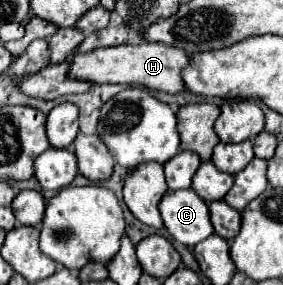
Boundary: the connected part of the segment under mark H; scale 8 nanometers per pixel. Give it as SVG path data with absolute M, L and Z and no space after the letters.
M142 41L140 45L116 45L94 49L92 53L76 53L70 63L70 73L76 79L88 79L92 83L122 83L122 85L138 85L150 91L164 91L170 95L178 95L186 91L184 81L180 79L180 71L188 65L188 53L176 47Z

